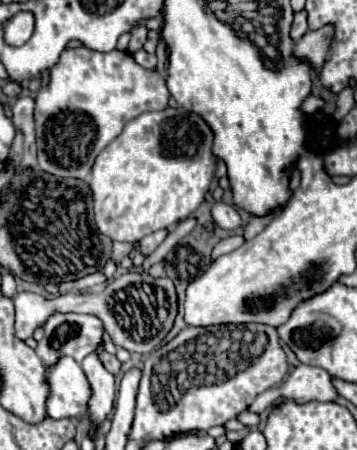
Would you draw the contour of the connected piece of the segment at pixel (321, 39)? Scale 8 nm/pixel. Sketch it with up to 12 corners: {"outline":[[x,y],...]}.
{"outline":[[331,26],[307,32],[295,46],[297,60],[321,70]]}

